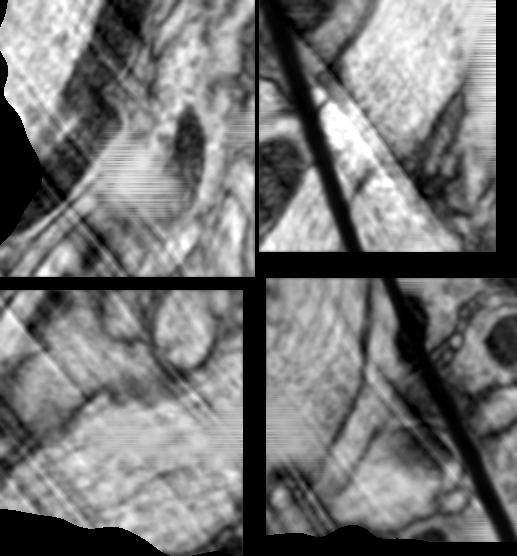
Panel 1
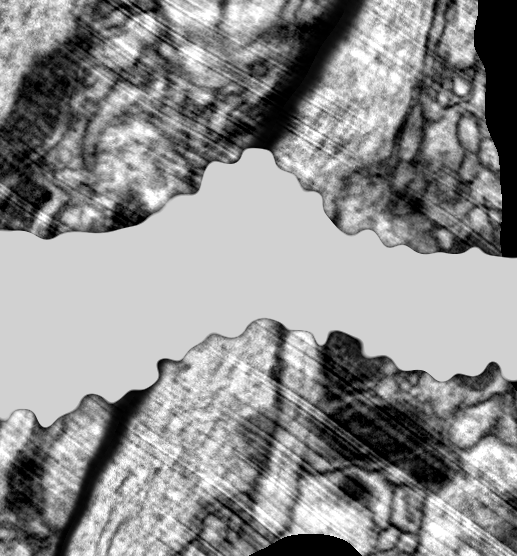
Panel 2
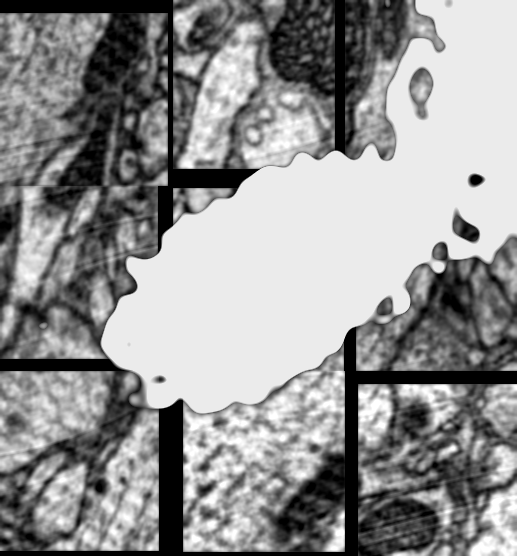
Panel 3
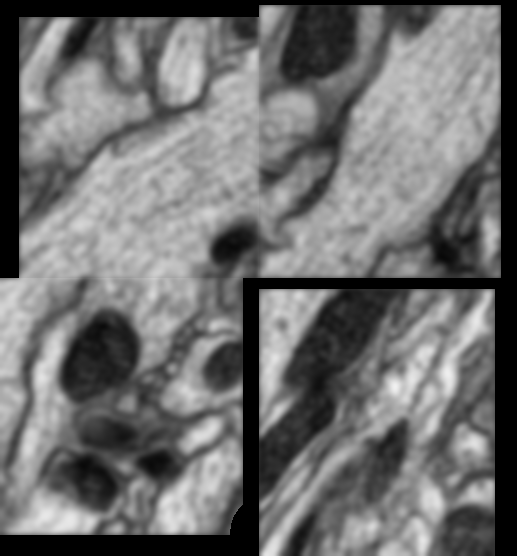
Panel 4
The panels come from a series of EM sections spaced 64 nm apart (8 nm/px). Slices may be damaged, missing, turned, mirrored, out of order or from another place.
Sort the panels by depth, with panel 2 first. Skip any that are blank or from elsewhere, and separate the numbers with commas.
2, 1, 4, 3

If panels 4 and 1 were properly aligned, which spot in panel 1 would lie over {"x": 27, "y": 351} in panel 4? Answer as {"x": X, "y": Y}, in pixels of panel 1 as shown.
{"x": 363, "y": 330}

